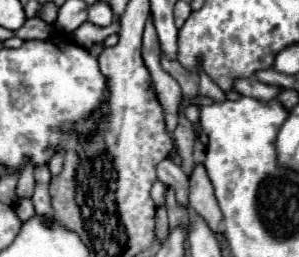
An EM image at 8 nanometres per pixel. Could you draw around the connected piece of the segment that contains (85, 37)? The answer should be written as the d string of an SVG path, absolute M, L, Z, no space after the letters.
M115 18L113 24L109 24L109 26L105 26L105 28L97 28L95 24L85 22L85 24L81 24L81 28L77 28L77 32L69 34L69 38L71 38L73 42L81 44L83 48L91 48L93 44L103 42L107 36L117 34L117 32L119 32L119 18Z

